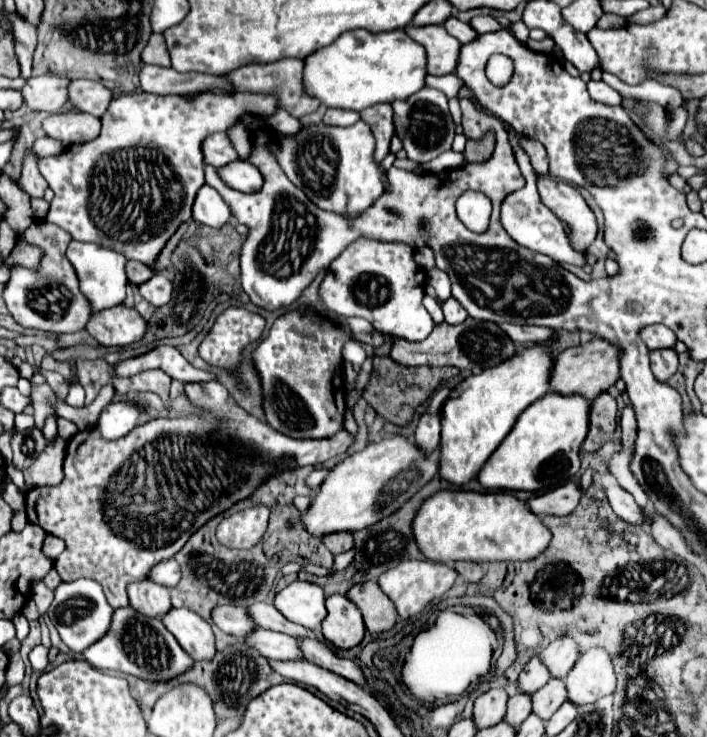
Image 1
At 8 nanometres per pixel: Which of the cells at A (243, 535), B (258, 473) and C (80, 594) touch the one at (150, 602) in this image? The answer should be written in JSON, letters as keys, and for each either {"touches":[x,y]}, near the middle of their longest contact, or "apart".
{"A":"apart","B":{"touches":[127,586]},"C":"apart"}

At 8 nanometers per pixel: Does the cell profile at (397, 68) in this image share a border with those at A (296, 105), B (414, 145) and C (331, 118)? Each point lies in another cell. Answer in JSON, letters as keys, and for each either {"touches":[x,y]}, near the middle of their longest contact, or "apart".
{"A":{"touches":[304,85]},"B":{"touches":[409,96]},"C":{"touches":[343,109]}}

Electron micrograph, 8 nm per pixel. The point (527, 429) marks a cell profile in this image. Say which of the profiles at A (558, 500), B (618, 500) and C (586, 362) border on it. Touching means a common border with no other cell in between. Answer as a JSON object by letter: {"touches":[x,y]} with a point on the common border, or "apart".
{"A":{"touches":[561,484]},"B":"apart","C":{"touches":[571,394]}}

